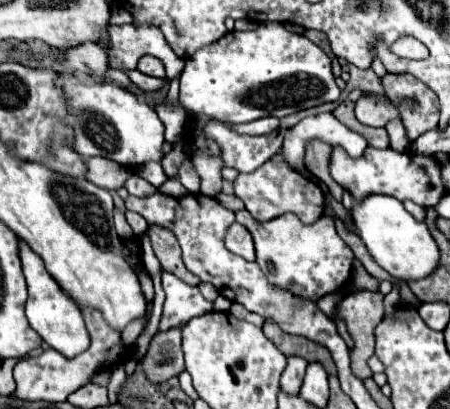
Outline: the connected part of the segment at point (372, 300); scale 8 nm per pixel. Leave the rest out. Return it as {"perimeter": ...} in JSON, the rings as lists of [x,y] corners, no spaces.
{"perimeter":[[[353,292],[347,294],[335,308],[335,316],[347,324],[353,340],[351,370],[357,378],[367,380],[373,376],[367,360],[375,352],[375,326],[383,320],[383,294],[379,292]]]}

